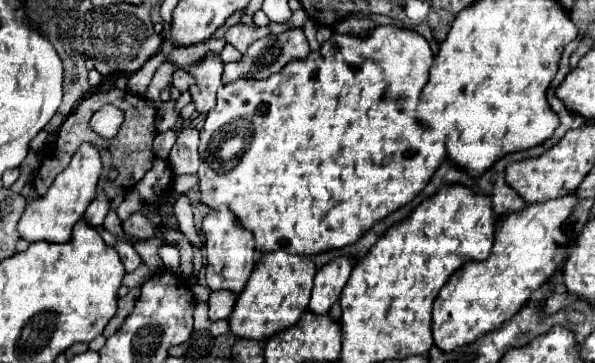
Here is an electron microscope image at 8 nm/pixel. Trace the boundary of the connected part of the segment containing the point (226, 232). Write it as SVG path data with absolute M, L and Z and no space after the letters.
M210 210L202 218L200 234L206 240L206 284L210 290L232 290L240 292L256 264L256 248L252 240L252 232L244 228L234 212L226 210Z

